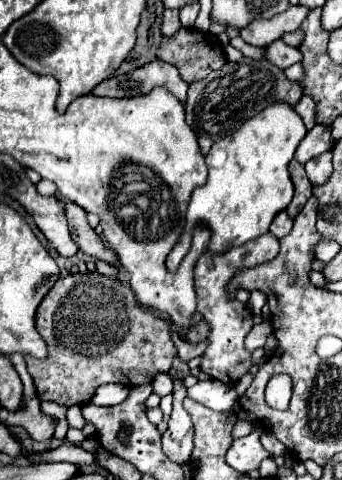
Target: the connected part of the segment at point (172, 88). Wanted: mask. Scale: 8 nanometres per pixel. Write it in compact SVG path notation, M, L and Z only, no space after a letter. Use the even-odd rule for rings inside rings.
M154 59L130 73L110 77L96 85L92 89L92 95L98 97L138 97L146 95L152 87L166 87L170 93L180 97L180 101L186 101L188 85L184 85L180 73L174 69L174 65L168 65L160 59Z

